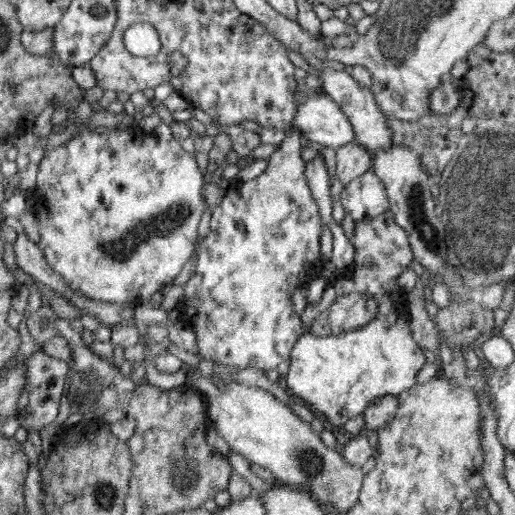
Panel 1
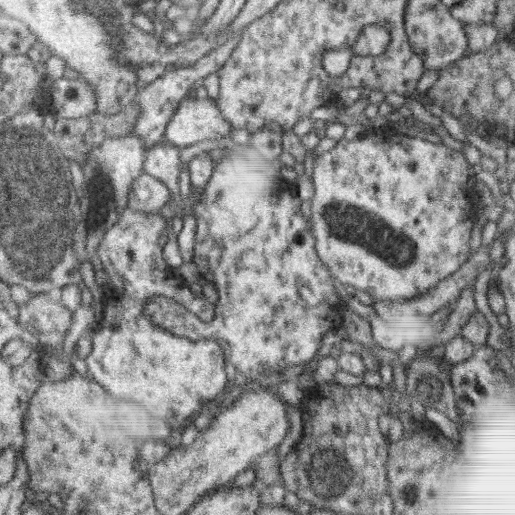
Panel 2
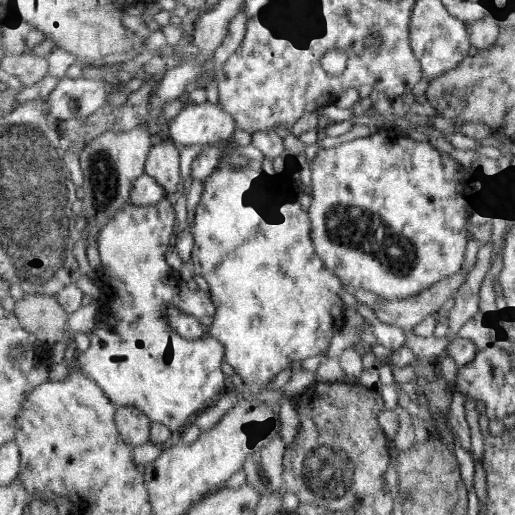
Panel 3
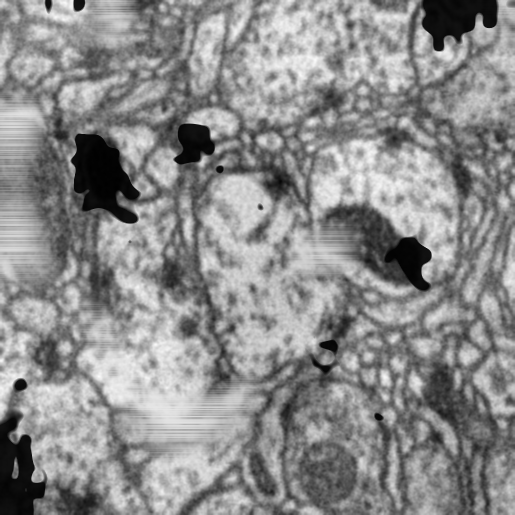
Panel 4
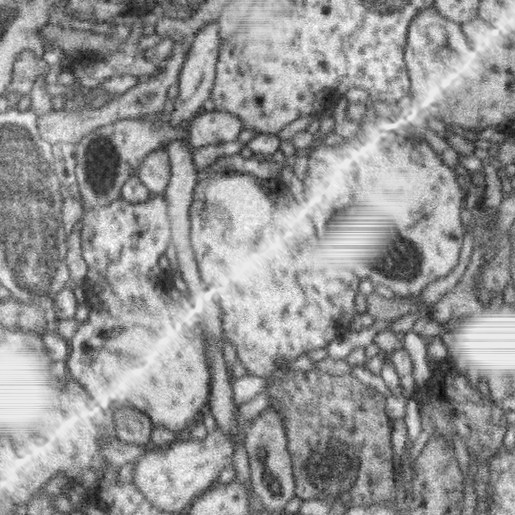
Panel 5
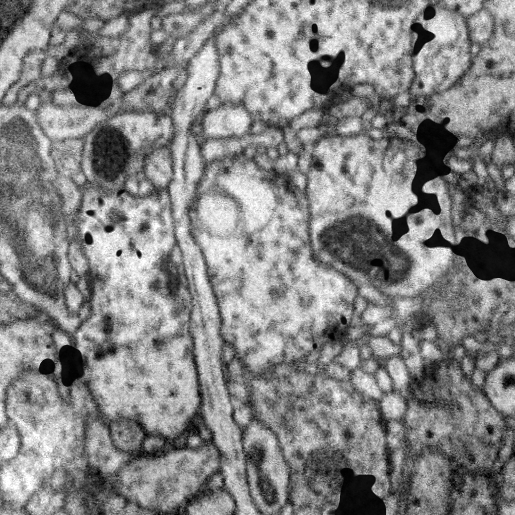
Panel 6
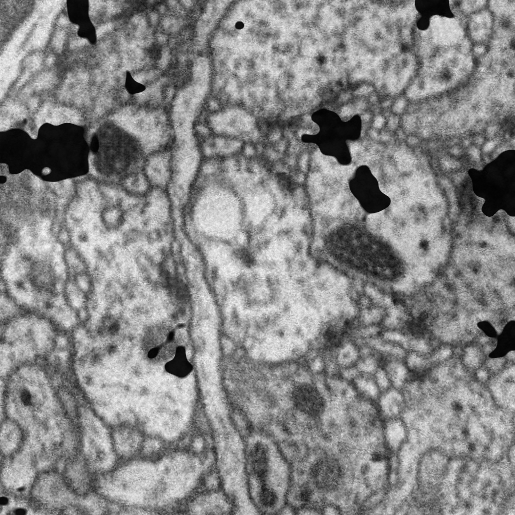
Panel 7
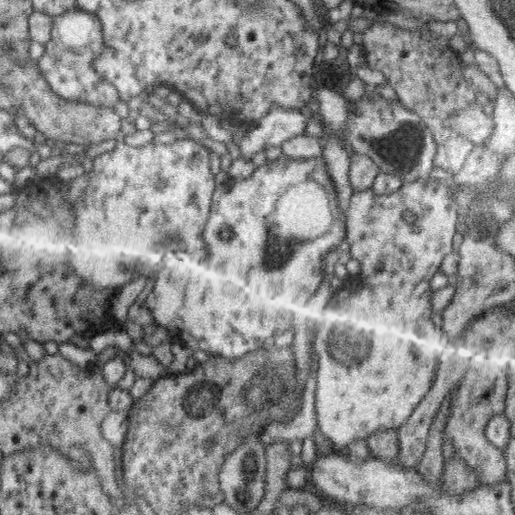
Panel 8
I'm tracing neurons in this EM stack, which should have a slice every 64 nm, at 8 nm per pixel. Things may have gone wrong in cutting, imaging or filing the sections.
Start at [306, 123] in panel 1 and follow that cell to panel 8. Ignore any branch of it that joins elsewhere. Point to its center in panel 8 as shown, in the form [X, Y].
[279, 124]

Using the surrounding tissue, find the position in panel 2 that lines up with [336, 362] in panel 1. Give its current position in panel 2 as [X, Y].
[178, 362]

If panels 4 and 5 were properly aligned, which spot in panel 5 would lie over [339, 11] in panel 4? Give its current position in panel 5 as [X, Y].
[334, 16]

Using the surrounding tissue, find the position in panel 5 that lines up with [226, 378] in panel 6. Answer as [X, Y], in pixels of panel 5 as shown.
[231, 373]

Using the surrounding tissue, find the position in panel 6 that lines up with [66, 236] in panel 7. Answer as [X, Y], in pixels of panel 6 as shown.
[66, 236]

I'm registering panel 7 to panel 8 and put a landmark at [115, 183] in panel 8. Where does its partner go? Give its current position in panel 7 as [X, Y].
[405, 182]

